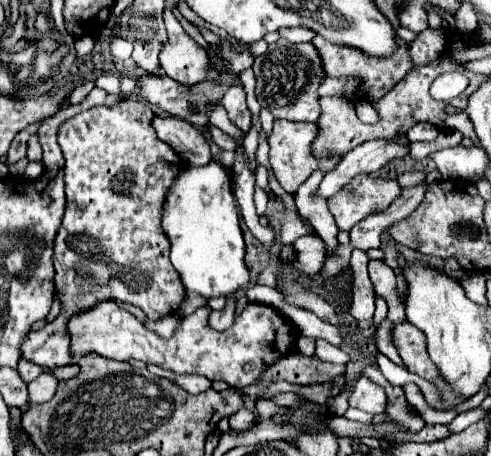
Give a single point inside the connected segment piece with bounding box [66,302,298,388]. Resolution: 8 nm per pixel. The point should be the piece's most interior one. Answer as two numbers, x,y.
260,335

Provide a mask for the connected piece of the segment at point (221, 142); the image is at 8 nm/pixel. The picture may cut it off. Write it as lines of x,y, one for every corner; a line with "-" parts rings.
208,125
208,132
211,140
214,144
218,144
220,148
224,148
224,150
234,150
234,148
236,148
236,142
234,142
232,137
224,133
222,130
219,130
215,126

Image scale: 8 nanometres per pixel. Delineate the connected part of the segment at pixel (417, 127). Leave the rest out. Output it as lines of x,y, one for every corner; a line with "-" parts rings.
420,122
420,124
414,124
410,130
408,130
408,134
406,134
406,138
410,140
410,142
426,142
426,140
436,140
436,136
438,136
438,128
436,126
432,126
432,124
424,124
424,122

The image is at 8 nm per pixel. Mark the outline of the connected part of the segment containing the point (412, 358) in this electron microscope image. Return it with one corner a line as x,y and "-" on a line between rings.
410,322
394,324
392,342
394,342
398,354
402,356
402,360
408,364
410,372
416,372
418,376
436,384
446,404
444,410
452,410
456,404
465,401
463,397
457,396
450,389
447,382
440,376
440,372
436,372
436,364
432,364
428,350
426,350
424,334
414,324
410,324

